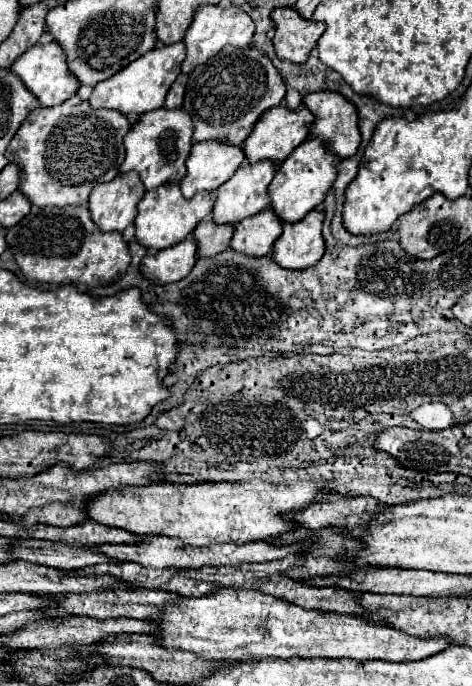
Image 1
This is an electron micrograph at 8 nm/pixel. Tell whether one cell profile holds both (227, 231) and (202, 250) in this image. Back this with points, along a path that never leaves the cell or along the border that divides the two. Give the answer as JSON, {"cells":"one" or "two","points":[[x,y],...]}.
{"cells":"one","points":[[216,242]]}

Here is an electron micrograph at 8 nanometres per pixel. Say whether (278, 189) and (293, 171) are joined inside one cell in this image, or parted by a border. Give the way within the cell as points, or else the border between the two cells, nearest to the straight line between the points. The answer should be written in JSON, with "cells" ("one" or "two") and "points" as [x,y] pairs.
{"cells":"one","points":[[282,191]]}

